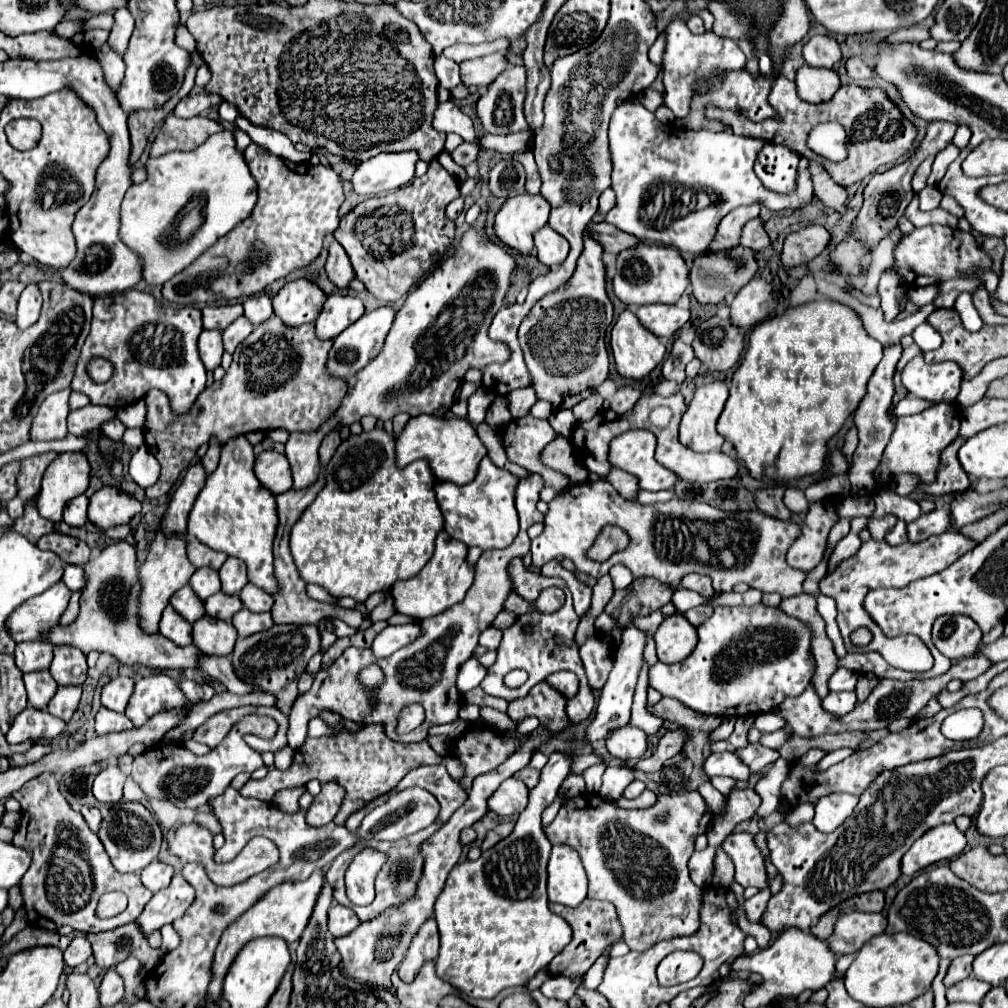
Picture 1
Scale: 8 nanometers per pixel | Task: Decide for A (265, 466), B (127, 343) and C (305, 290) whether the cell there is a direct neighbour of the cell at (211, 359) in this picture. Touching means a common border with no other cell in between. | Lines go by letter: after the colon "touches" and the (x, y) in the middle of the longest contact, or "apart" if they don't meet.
A: apart
B: touches (199, 352)
C: apart

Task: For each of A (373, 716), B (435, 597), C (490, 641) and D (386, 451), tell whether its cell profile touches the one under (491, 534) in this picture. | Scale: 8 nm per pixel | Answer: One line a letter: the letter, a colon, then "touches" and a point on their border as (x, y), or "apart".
A: touches (518, 520)
B: touches (456, 538)
C: apart
D: touches (438, 505)

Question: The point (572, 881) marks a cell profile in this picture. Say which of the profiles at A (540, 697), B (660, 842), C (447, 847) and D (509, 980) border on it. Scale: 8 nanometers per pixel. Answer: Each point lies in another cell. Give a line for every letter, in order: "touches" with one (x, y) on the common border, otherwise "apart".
A: apart
B: touches (580, 862)
C: apart
D: touches (547, 877)

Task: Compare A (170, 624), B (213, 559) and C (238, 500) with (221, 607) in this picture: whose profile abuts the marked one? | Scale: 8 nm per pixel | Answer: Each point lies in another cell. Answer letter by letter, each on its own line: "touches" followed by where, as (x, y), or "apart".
A: apart
B: apart
C: apart

